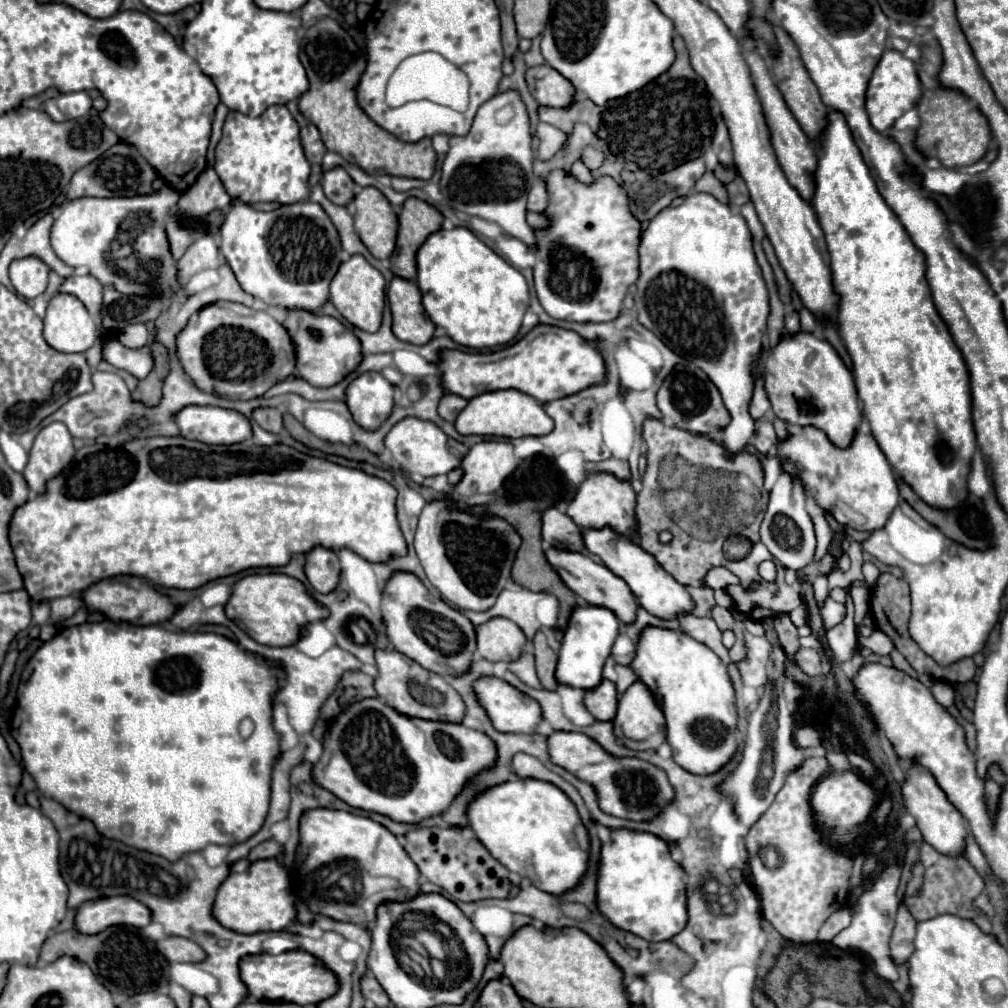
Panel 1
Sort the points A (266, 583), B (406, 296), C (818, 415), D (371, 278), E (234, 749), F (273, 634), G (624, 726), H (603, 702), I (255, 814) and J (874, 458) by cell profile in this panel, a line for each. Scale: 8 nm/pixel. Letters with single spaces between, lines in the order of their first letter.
A F
B
C
D
E I
G
H
J

